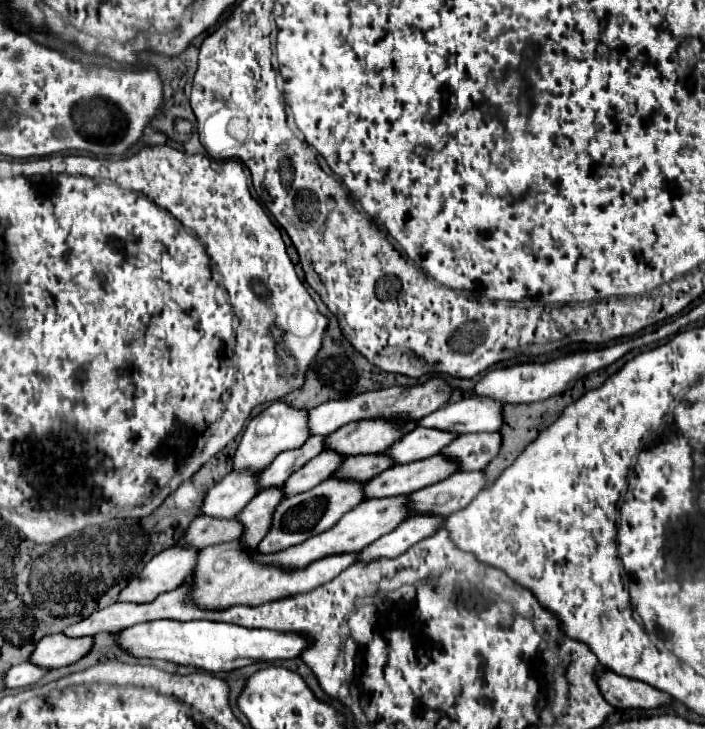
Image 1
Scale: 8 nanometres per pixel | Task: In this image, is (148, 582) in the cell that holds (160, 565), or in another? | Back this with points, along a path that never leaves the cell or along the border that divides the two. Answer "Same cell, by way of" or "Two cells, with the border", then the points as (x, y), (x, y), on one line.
Same cell, by way of (150, 586)

